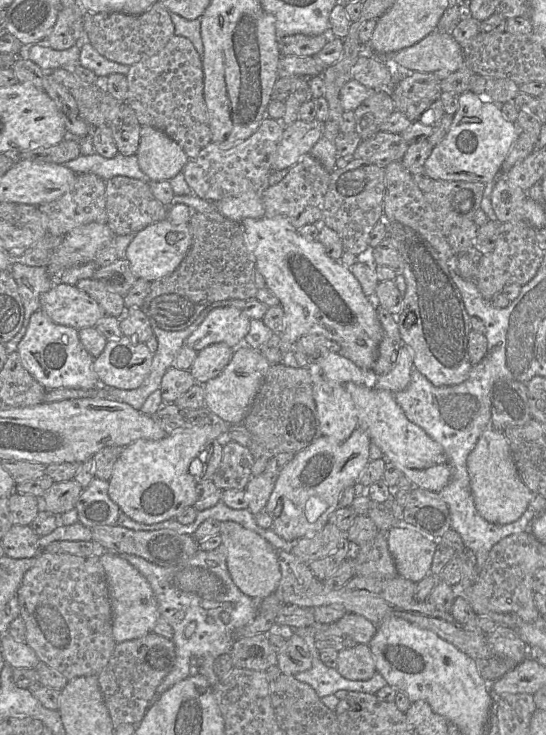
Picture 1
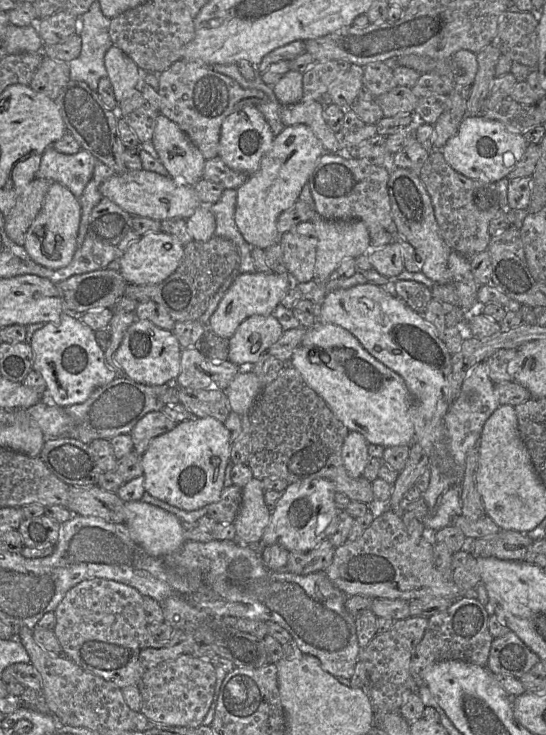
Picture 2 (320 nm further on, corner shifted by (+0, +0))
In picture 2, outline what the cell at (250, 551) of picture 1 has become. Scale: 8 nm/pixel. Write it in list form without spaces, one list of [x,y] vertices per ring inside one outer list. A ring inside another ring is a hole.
[[[196,417],[177,423],[172,430],[155,437],[142,454],[145,492],[186,511],[196,510],[218,501],[224,488],[225,472],[230,462],[232,444],[224,423],[213,417]]]

